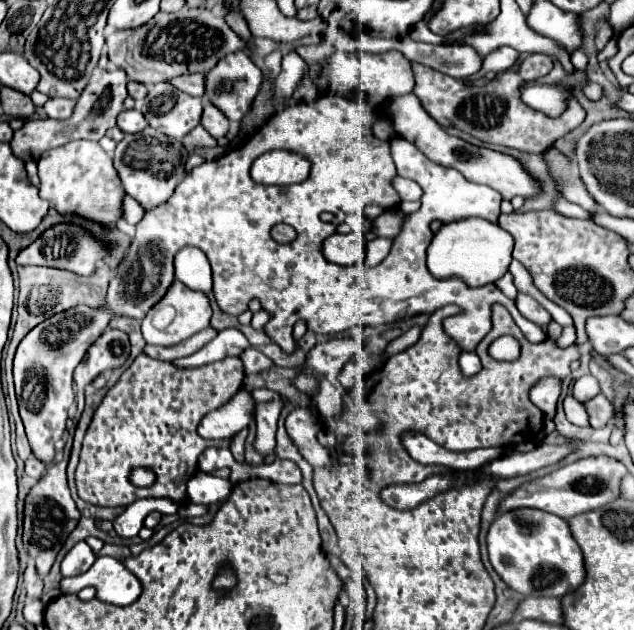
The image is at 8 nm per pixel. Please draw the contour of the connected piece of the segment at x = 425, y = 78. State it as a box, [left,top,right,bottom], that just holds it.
[411,55,585,151]

